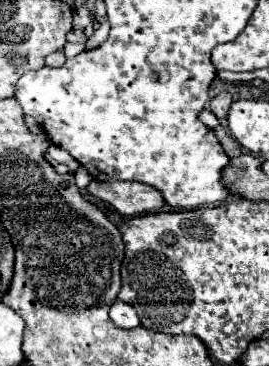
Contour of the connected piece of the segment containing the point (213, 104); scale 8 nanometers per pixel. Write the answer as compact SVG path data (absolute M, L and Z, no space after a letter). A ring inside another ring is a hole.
M221 92L221 94L217 94L215 98L211 98L209 108L211 108L211 112L213 112L219 120L223 120L223 118L227 116L227 112L229 112L231 100L233 100L233 98L231 98L229 92Z

